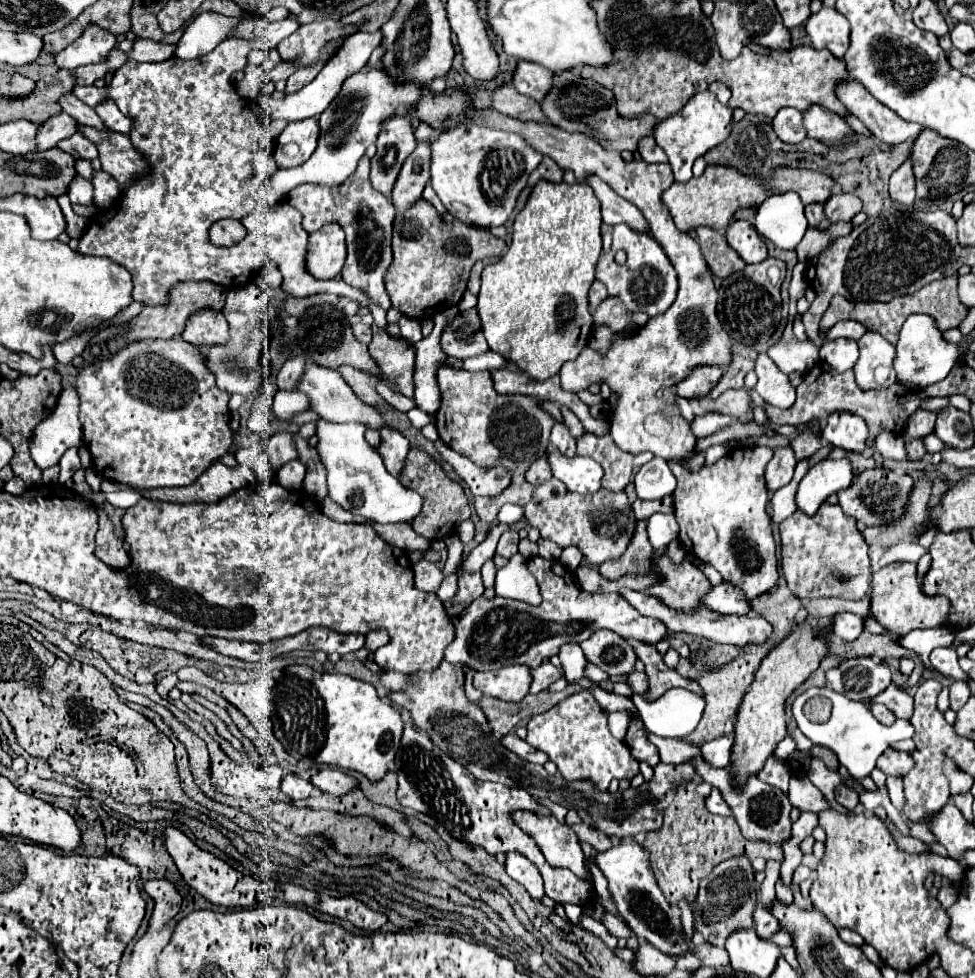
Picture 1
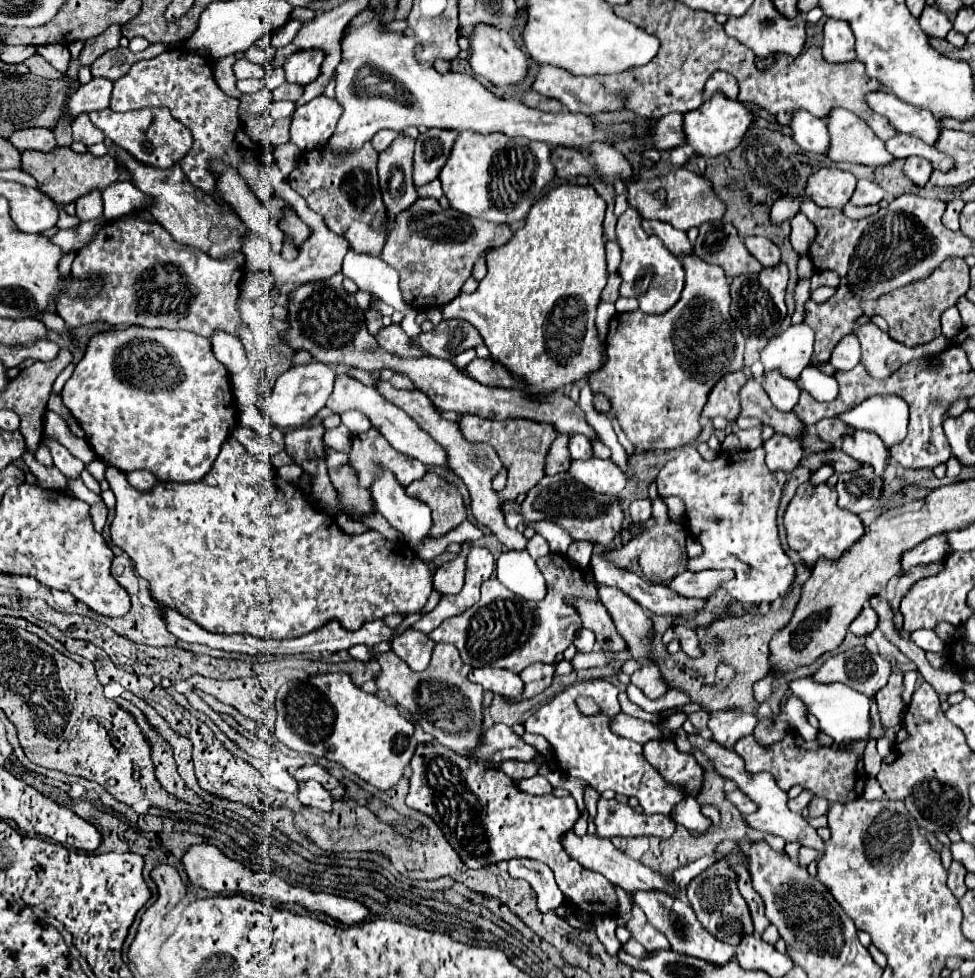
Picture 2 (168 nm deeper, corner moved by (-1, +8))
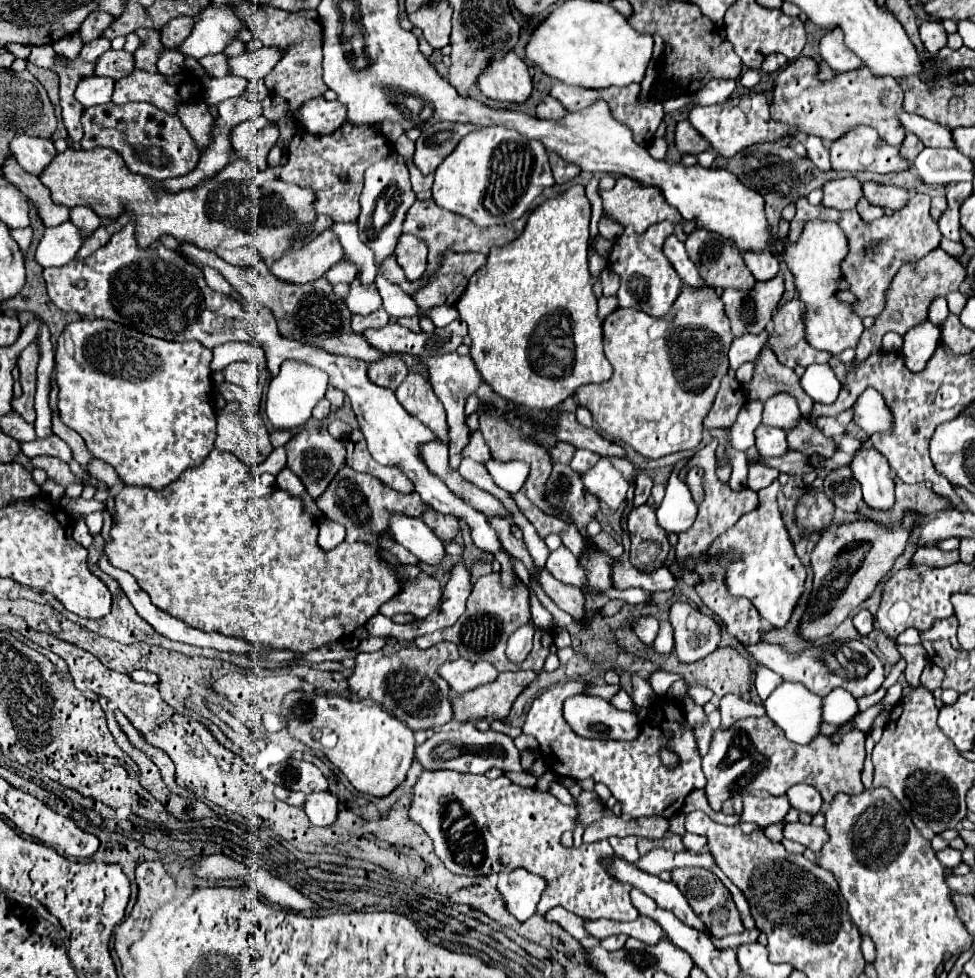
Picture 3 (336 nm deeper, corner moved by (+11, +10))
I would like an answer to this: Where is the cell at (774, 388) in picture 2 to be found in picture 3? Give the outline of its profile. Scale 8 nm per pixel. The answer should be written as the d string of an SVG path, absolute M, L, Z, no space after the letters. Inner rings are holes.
M777 394L765 402L762 424L777 426L783 430L793 430L801 422L801 412L795 398L789 394Z

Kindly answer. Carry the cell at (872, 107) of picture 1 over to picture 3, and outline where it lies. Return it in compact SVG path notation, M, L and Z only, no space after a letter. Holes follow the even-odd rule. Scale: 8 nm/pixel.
M901 112L899 118L901 118L901 124L905 126L905 130L917 134L925 146L955 148L953 138L951 138L951 130L947 130L945 126L939 126L933 120L925 120L917 114L907 114L907 112Z

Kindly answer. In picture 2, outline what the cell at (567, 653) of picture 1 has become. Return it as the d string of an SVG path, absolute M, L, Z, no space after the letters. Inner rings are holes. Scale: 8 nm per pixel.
M583 628L583 630L581 630L577 636L575 636L573 644L575 644L577 652L583 652L583 654L587 654L587 652L591 652L591 650L593 650L593 644L595 644L595 634Z

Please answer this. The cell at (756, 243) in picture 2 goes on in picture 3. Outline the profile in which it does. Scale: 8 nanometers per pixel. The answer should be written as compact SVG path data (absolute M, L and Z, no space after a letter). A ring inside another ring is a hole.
M747 252L747 254L743 254L743 260L757 282L767 282L767 280L775 278L779 272L779 260L769 252L761 252L761 254Z

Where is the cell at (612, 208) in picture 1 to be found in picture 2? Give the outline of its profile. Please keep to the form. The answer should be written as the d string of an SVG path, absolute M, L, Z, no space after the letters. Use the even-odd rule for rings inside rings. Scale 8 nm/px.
M641 218L641 224L643 224L643 228L645 228L649 234L659 236L659 238L663 240L663 244L665 244L675 256L681 256L681 254L691 252L691 242L687 240L687 234L681 232L681 230L675 230L671 224L661 222L661 220L647 220L647 218Z

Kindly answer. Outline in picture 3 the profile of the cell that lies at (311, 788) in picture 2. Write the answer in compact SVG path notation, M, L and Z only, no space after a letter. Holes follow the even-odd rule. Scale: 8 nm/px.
M315 792L307 796L305 814L315 826L329 826L337 820L339 800L331 792Z

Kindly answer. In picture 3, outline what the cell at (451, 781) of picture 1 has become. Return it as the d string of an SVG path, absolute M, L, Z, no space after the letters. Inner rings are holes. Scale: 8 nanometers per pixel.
M423 770L413 792L415 792L415 798L413 798L409 816L431 836L435 854L443 860L447 870L455 874L463 874L463 876L489 876L489 874L499 874L499 872L511 872L517 868L527 868L527 872L537 874L545 878L547 882L547 888L543 890L539 906L537 906L537 912L541 916L545 916L555 906L563 906L565 910L581 916L583 920L601 920L601 918L635 920L639 916L637 908L629 900L629 892L633 886L617 882L603 868L605 860L615 858L615 852L609 842L583 844L579 848L565 848L559 842L565 830L575 830L577 824L589 826L603 818L603 802L599 800L595 792L583 790L575 798L575 804L565 806L551 792L517 786L507 776L489 780L487 776L459 774L451 770L437 770L437 772Z

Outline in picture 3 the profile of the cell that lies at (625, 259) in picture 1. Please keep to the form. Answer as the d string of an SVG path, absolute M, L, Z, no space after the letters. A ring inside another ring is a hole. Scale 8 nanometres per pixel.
M673 222L653 224L643 236L637 236L631 226L625 228L621 238L613 244L609 254L609 268L619 274L621 288L617 292L621 308L635 308L653 318L663 318L673 306L681 290L681 278L663 254L663 242L673 234Z

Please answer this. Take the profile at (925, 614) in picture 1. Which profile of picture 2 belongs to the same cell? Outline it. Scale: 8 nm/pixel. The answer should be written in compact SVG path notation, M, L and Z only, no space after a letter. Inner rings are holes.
M939 534L939 536L933 536L929 540L925 540L923 544L915 546L913 550L905 552L901 556L901 572L905 574L907 570L911 570L913 566L919 566L919 564L927 564L927 562L939 562L947 556L947 538L945 534Z

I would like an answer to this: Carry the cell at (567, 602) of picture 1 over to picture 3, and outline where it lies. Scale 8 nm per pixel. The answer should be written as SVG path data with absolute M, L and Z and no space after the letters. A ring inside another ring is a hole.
M487 574L481 576L475 586L473 592L467 600L467 610L465 614L451 626L451 628L443 628L435 632L435 644L437 642L455 642L459 648L459 654L465 660L477 662L477 660L487 660L491 662L499 672L515 672L515 670L533 670L533 672L541 672L543 670L543 662L549 656L549 646L553 640L553 632L551 630L543 630L537 628L535 634L535 646L531 650L531 654L527 656L525 662L521 664L513 664L507 656L505 656L505 644L507 638L521 626L521 624L533 624L531 622L531 612L529 612L529 592L527 586L521 582L519 588L511 590L511 588L503 588L499 582L499 574Z

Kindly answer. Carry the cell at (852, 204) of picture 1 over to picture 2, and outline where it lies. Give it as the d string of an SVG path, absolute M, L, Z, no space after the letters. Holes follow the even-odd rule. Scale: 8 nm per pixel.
M859 180L857 188L849 200L849 204L865 206L865 204L879 204L885 198L883 188L879 188L873 180Z

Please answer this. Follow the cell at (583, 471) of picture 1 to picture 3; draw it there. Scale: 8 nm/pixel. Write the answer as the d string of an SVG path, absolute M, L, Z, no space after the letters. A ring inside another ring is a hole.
M601 458L597 466L581 476L581 480L585 488L603 500L611 510L619 510L619 506L623 506L627 500L629 484L609 458Z

